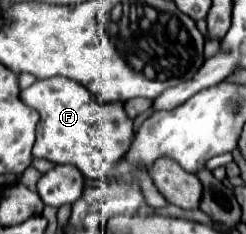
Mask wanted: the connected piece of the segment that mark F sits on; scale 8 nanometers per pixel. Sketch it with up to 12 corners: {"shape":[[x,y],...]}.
{"shape":[[63,76],[21,100],[35,158],[99,180],[129,172],[133,120]]}

